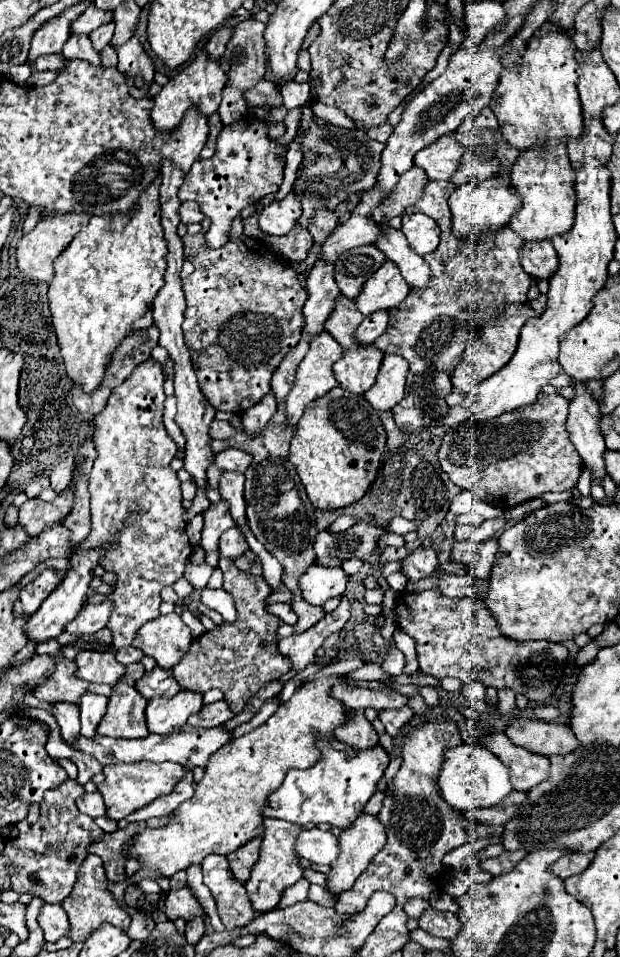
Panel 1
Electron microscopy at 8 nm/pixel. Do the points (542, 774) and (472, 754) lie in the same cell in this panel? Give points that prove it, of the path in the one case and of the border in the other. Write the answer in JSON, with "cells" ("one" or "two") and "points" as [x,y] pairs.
{"cells":"two","points":[[478,743],[478,745],[484,746],[487,750],[493,752],[508,768],[510,783],[514,789]]}

